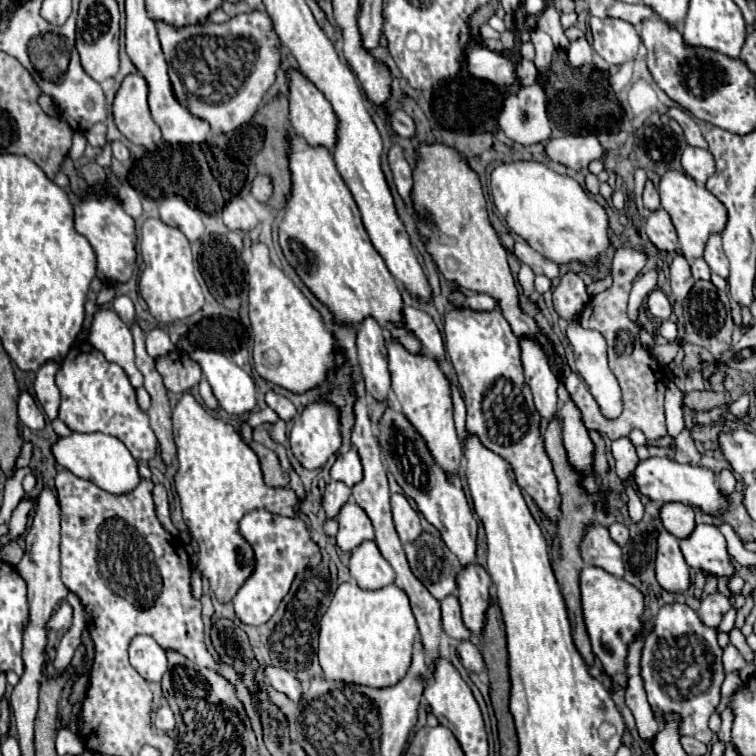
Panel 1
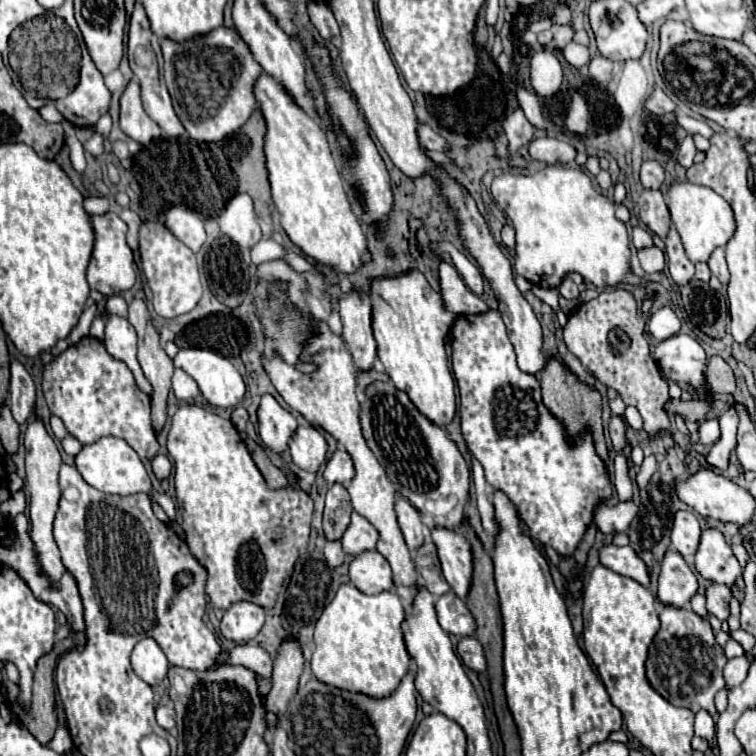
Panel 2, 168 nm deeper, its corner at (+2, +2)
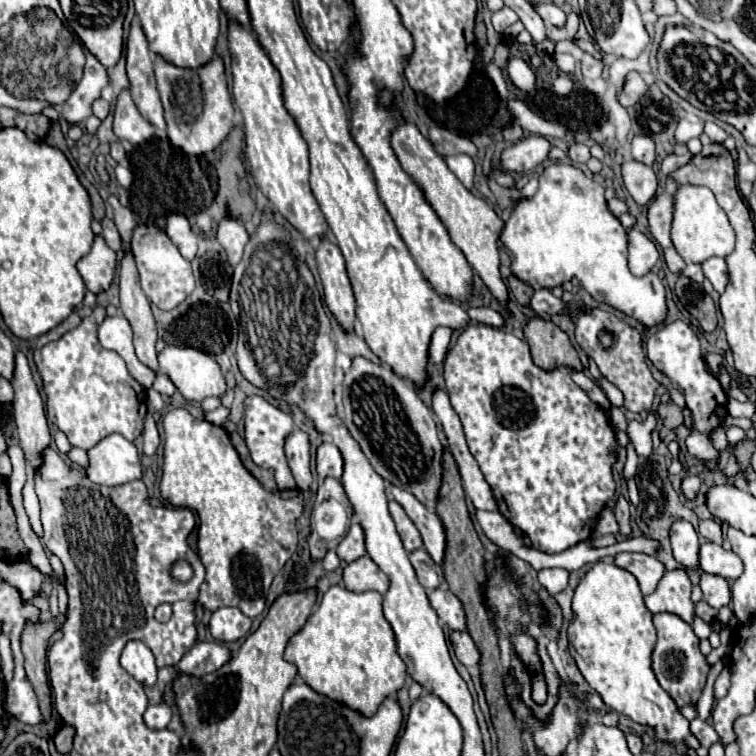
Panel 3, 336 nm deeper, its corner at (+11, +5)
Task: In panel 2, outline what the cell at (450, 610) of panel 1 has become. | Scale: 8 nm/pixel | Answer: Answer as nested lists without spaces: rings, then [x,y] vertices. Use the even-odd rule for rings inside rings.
[[[448,591],[446,595],[438,597],[436,613],[438,613],[438,621],[446,633],[452,633],[458,637],[474,635],[474,631],[476,631],[474,617],[470,615],[470,609],[466,607],[466,603],[462,599],[458,599],[458,595],[454,595],[454,591]]]

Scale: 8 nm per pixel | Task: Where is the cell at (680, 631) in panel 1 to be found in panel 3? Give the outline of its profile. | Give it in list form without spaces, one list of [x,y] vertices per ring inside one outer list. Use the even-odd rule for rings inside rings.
[[[669,612],[655,614],[653,624],[657,628],[657,644],[653,648],[651,666],[653,666],[657,682],[679,706],[697,704],[697,700],[705,688],[707,674],[709,674],[707,658],[699,650],[699,638],[695,636],[691,624],[687,624],[685,620],[681,620],[675,614],[669,614]]]

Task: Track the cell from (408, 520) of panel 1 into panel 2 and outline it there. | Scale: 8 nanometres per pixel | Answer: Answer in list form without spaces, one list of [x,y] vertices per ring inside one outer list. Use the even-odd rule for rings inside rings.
[[[398,499],[396,513],[398,513],[398,525],[402,529],[408,549],[416,551],[424,543],[424,523],[420,519],[418,509],[412,503],[408,503],[406,499]]]

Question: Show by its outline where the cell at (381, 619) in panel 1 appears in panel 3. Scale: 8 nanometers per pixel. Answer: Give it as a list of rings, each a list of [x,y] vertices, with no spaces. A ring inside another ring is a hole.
[[[331,586],[317,610],[305,622],[303,630],[297,632],[285,650],[285,660],[293,662],[299,670],[299,676],[305,684],[309,684],[315,692],[321,692],[337,702],[349,704],[353,710],[359,710],[363,716],[371,716],[379,704],[389,696],[395,694],[405,684],[405,662],[397,656],[395,636],[389,622],[383,616],[381,608],[383,596],[379,592],[351,592],[341,586]]]

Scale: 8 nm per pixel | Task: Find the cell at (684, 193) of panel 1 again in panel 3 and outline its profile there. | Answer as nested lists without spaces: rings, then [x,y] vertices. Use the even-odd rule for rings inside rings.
[[[683,184],[677,188],[673,196],[673,226],[671,240],[685,262],[703,262],[709,256],[727,256],[733,252],[735,232],[725,216],[725,210],[717,204],[713,192],[709,188],[701,188],[695,184]]]

